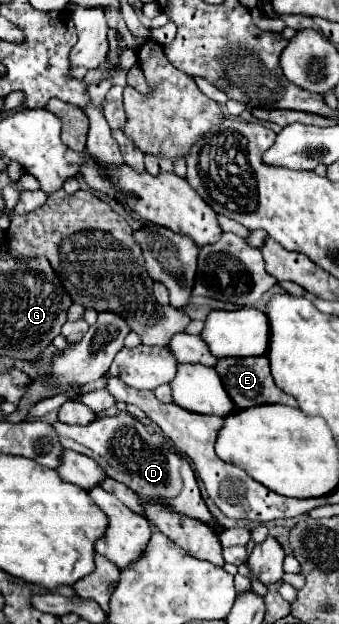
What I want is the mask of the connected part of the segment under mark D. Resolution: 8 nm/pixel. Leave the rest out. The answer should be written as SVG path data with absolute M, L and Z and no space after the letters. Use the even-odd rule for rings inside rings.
M130 413L98 417L94 423L84 427L56 421L54 429L64 449L72 449L98 461L114 481L120 481L126 487L134 489L134 493L138 493L140 497L162 501L162 505L174 509L174 513L194 517L202 523L208 523L210 527L214 525L214 517L200 495L198 481L188 459L164 435L148 433L146 427Z

